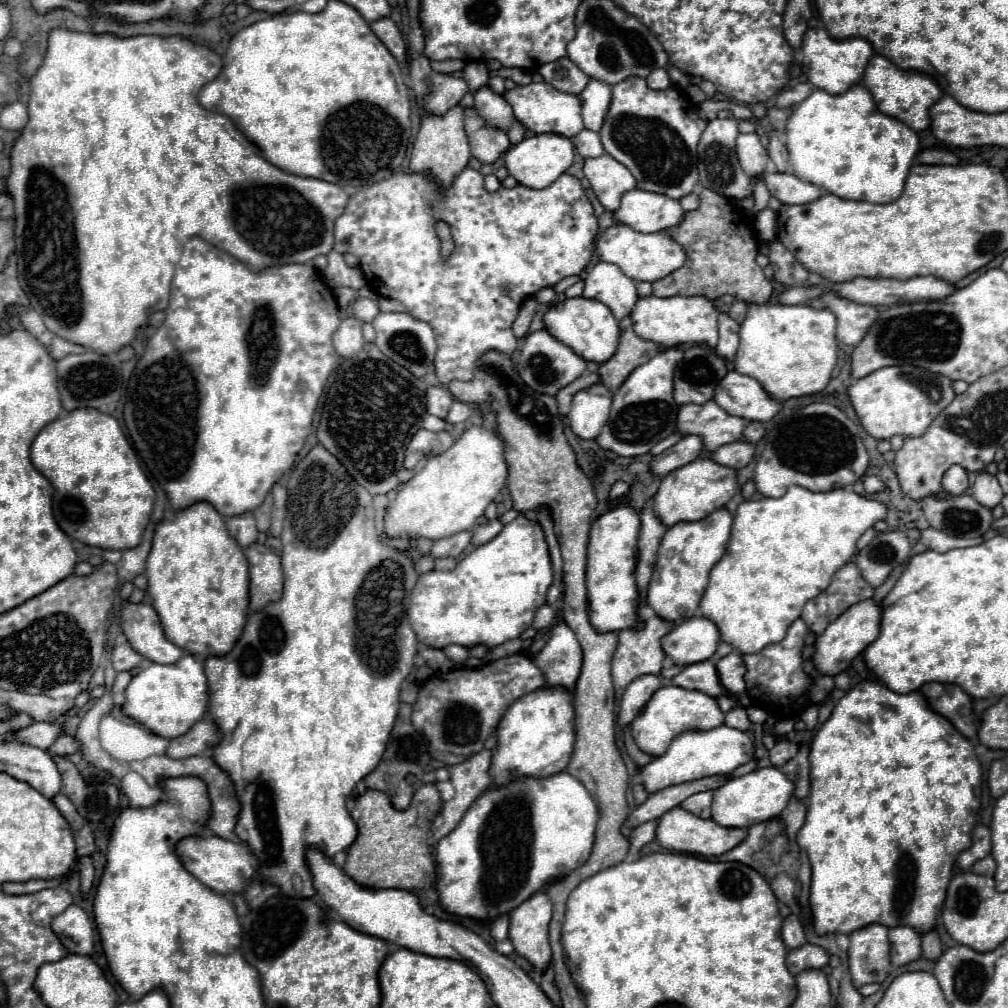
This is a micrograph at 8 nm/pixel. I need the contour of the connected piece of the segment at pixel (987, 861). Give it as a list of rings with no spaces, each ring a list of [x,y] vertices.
[[[988,855],[988,857],[980,859],[978,863],[974,863],[974,865],[970,867],[970,871],[972,871],[972,873],[978,873],[978,875],[984,875],[984,877],[992,877],[994,871],[996,871],[996,863],[994,863],[994,859]]]

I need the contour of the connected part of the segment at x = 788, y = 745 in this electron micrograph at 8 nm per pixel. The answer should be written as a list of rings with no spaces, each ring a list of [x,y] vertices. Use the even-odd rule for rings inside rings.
[[[780,739],[780,741],[776,741],[776,745],[770,749],[770,763],[772,763],[774,767],[782,767],[782,765],[788,763],[796,753],[798,753],[798,745],[796,745],[794,741]]]

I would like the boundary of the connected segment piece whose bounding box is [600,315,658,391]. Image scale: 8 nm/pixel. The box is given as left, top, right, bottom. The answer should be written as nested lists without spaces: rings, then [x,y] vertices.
[[[630,315],[620,321],[620,347],[616,355],[600,365],[600,375],[602,383],[616,391],[622,381],[642,363],[652,359],[658,353],[658,345],[650,343],[646,339],[640,339],[634,329],[632,329],[632,319]]]

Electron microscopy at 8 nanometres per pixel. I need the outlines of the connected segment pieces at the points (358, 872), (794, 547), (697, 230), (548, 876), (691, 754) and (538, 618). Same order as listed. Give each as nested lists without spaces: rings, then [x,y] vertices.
[[[366,791],[356,799],[356,807],[352,809],[352,819],[358,827],[356,841],[348,847],[348,857],[344,863],[344,871],[362,887],[372,889],[404,889],[418,895],[424,903],[436,903],[436,863],[426,845],[428,829],[424,833],[416,827],[414,819],[418,817],[418,807],[412,805],[408,811],[396,811],[390,799],[382,791]]]
[[[790,485],[778,499],[764,497],[740,503],[734,515],[728,549],[710,571],[710,583],[700,601],[700,613],[714,621],[720,629],[722,641],[730,643],[740,653],[758,653],[766,645],[780,643],[790,623],[800,617],[806,601],[814,599],[830,585],[832,575],[856,553],[856,541],[860,535],[874,527],[874,523],[886,519],[886,513],[888,507],[884,503],[850,489],[814,493],[798,485]]]
[[[704,189],[700,193],[700,207],[696,211],[688,211],[684,221],[668,229],[668,233],[688,251],[690,259],[684,267],[652,283],[656,297],[706,295],[710,299],[718,299],[728,293],[746,303],[768,303],[772,295],[772,281],[764,277],[762,267],[756,263],[758,241],[750,231],[748,221],[730,205],[726,197]]]
[[[556,774],[542,779],[516,777],[508,785],[488,789],[486,795],[480,795],[470,805],[470,811],[466,811],[458,827],[440,839],[436,847],[442,907],[454,915],[474,919],[496,919],[498,915],[506,915],[546,883],[586,863],[594,843],[596,821],[598,809],[594,807],[592,795],[570,775]]]
[[[720,725],[710,731],[684,731],[670,743],[664,755],[654,757],[642,769],[642,783],[648,793],[656,793],[670,785],[696,781],[712,775],[728,775],[736,767],[748,763],[752,757],[754,757],[754,745],[744,731],[732,729],[728,725]]]
[[[542,605],[538,611],[536,611],[536,615],[534,615],[534,629],[544,629],[544,627],[550,627],[552,625],[552,621],[554,621],[554,617],[556,617],[556,609],[554,607],[550,607],[550,605]]]

